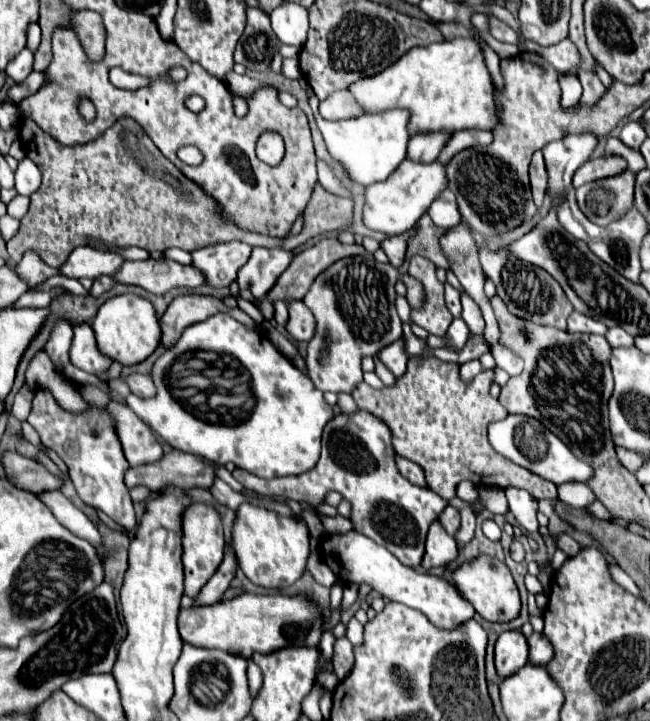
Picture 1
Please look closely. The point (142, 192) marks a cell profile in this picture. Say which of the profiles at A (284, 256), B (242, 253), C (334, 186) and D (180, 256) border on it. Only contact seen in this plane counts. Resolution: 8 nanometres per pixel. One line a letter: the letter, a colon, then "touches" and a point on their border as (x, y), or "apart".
A: touches (273, 247)
B: touches (223, 242)
C: touches (331, 192)
D: touches (177, 247)

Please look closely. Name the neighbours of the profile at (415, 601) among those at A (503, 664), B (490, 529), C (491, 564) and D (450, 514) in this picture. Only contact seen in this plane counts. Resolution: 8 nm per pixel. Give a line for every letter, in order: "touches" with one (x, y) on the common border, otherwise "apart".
A: apart
B: apart
C: touches (462, 595)
D: apart

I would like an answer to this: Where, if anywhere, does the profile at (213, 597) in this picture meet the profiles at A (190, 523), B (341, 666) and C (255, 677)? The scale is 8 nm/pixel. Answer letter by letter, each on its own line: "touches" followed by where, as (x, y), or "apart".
A: touches (212, 575)
B: apart
C: apart

